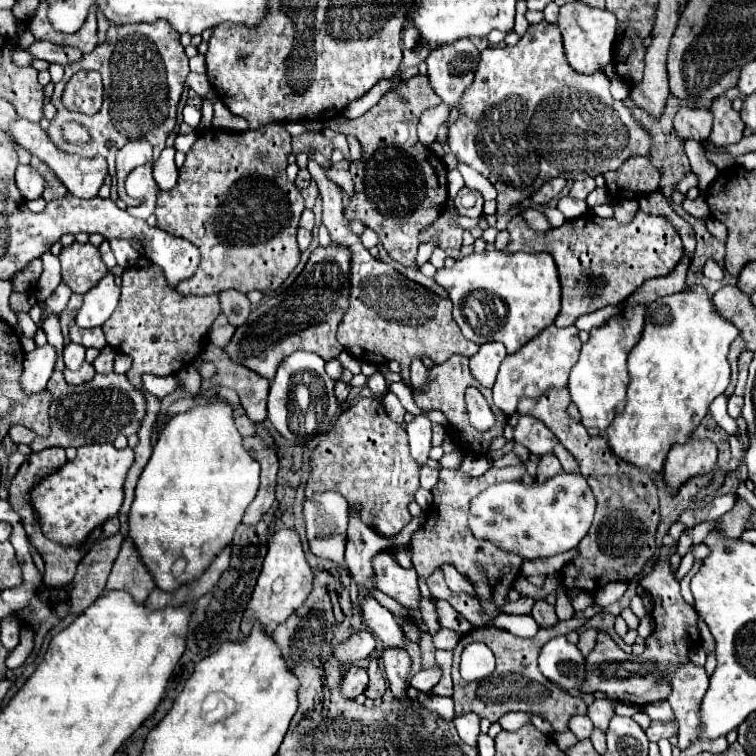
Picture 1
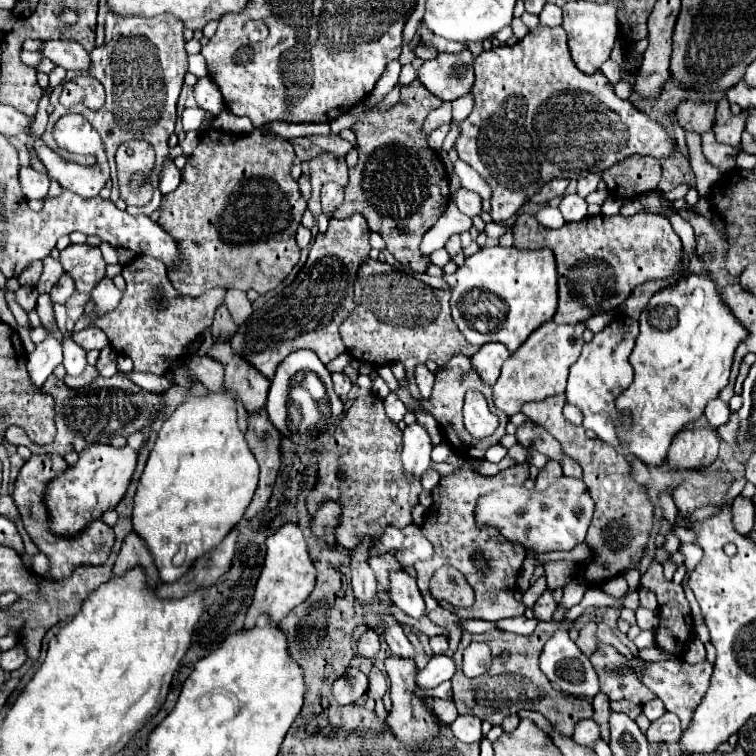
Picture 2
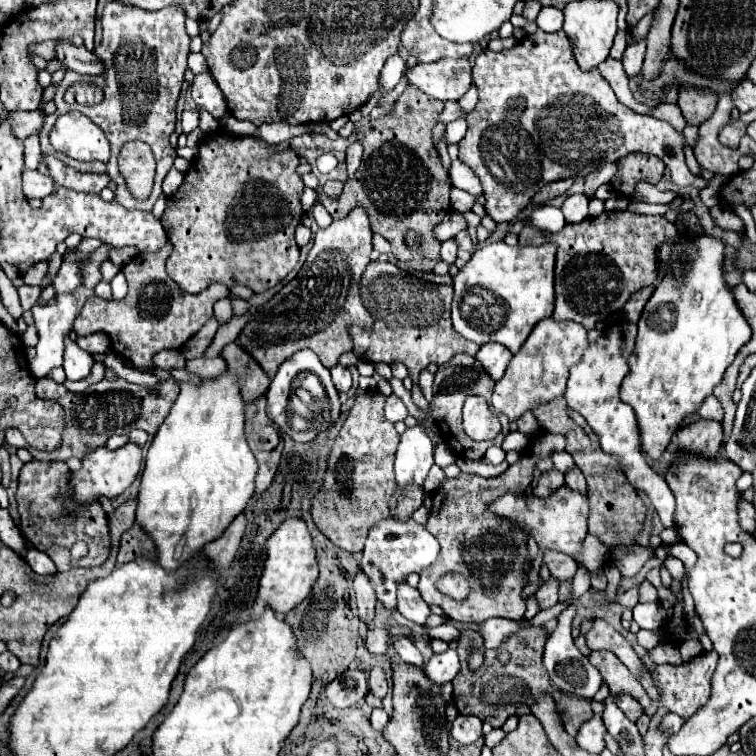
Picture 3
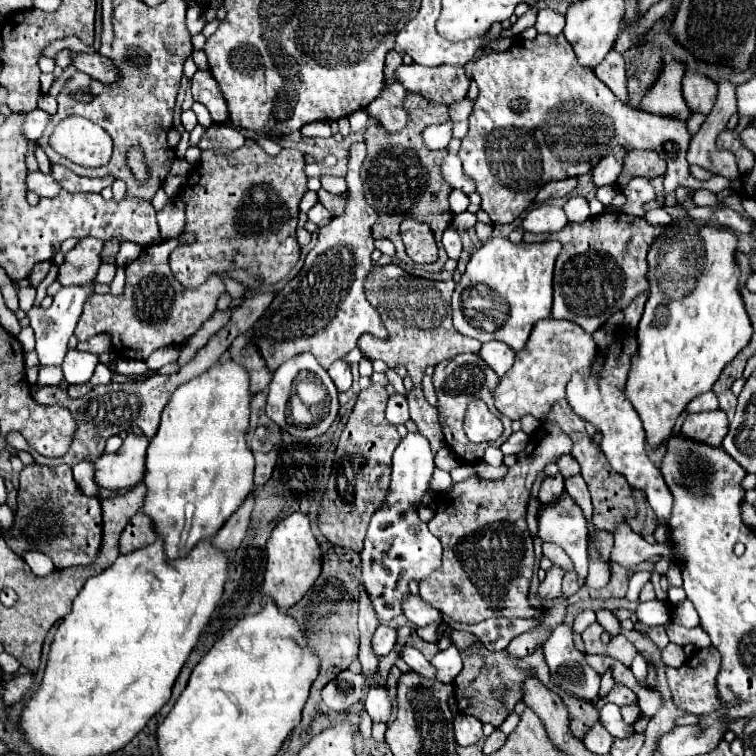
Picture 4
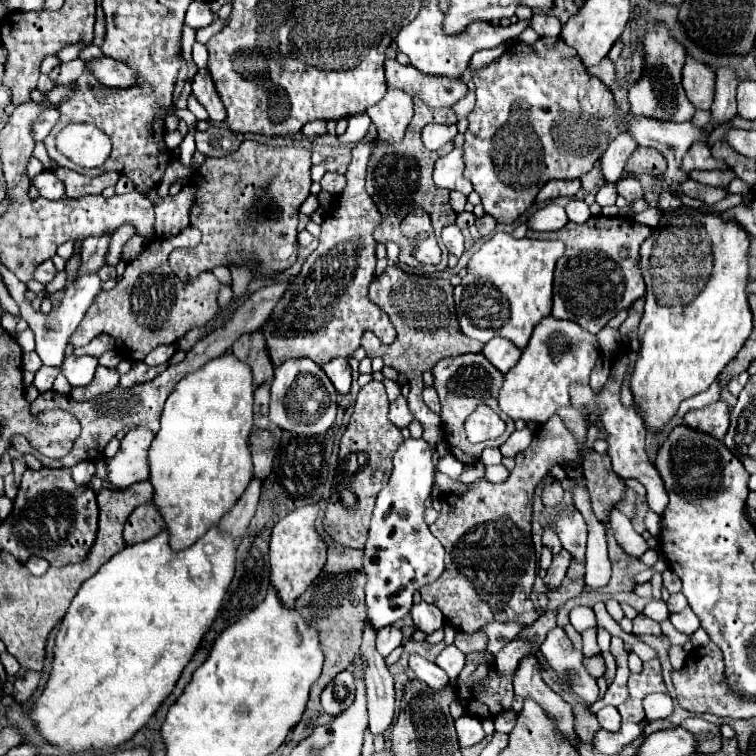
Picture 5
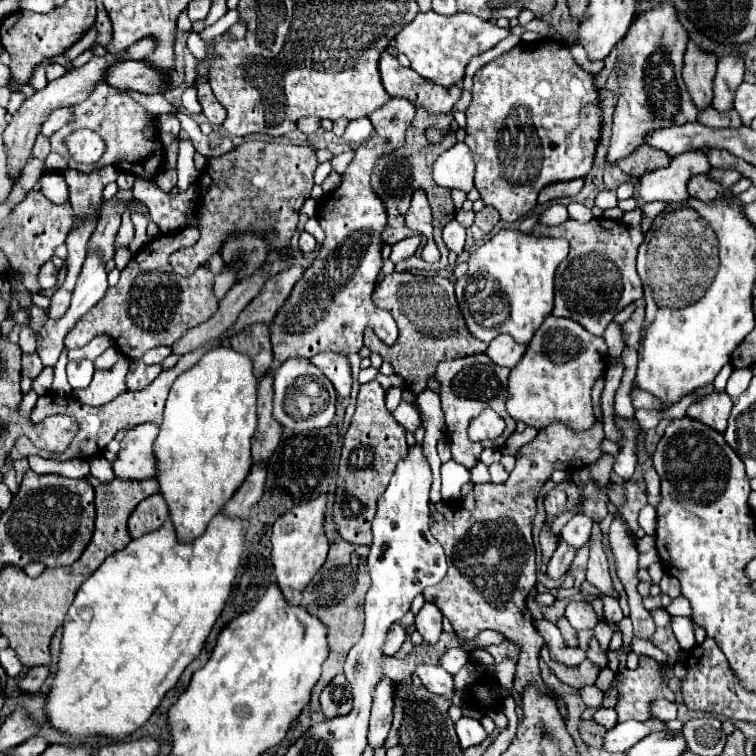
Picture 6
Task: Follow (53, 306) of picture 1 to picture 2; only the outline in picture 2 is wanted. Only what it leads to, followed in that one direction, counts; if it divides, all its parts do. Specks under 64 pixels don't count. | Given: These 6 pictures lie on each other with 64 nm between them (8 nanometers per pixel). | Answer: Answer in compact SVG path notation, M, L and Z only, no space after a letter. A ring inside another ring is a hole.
M64 274L58 280L58 284L52 288L50 300L52 300L52 304L66 304L66 300L72 296L72 292L74 292L74 282Z

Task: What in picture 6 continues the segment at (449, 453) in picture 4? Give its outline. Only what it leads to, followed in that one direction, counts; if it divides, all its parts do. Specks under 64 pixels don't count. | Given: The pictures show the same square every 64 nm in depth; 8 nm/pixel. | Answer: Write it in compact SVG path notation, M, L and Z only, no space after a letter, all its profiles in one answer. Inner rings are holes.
M448 460L442 464L442 500L444 502L460 498L460 488L466 482L470 482L470 476L462 464L454 460Z

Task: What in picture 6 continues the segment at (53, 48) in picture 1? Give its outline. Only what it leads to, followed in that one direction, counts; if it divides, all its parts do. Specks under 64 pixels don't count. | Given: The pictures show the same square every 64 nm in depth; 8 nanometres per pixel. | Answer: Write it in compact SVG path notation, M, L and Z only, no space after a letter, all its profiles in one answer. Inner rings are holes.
M116 62L108 68L106 84L118 90L136 90L144 94L156 94L166 88L166 78L156 68L142 62Z

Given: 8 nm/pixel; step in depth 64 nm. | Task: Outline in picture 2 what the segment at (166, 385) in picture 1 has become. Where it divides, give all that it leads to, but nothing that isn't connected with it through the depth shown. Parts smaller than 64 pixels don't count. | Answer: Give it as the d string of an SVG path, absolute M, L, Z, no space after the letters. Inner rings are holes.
M128 372L126 376L130 380L134 380L134 384L138 384L140 388L144 388L148 392L156 392L156 394L162 394L162 392L166 392L172 386L172 382L166 376L144 374L144 372Z

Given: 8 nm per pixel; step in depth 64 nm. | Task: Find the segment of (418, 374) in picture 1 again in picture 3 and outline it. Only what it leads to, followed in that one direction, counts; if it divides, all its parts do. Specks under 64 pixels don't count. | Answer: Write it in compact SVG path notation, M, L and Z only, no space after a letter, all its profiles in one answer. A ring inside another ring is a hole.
M424 368L424 372L420 372L418 384L420 384L420 388L422 388L422 394L424 394L428 400L432 400L432 380L434 380L434 374L430 374L430 372Z

